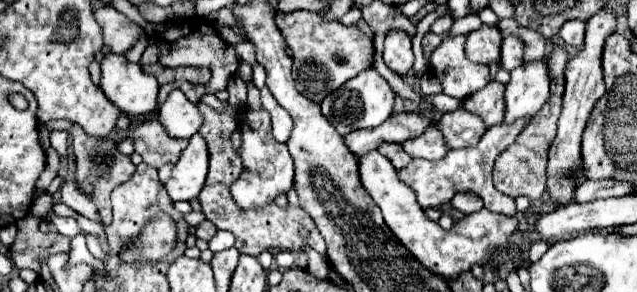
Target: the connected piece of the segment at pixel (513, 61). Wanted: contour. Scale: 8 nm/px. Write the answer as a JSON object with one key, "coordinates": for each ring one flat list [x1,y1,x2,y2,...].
{"coordinates":[[506,36,502,40,502,50,500,50,500,68,512,72,516,66,522,64,522,52,524,44,516,36]]}

